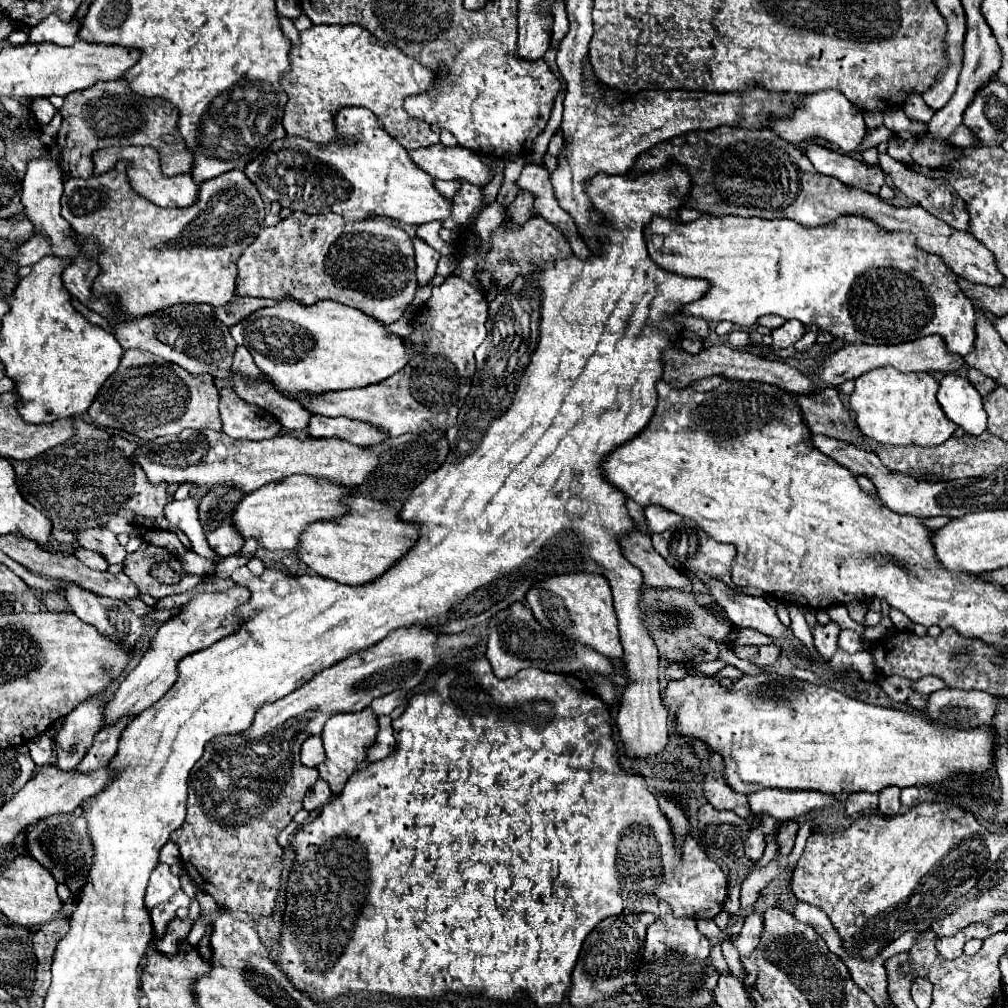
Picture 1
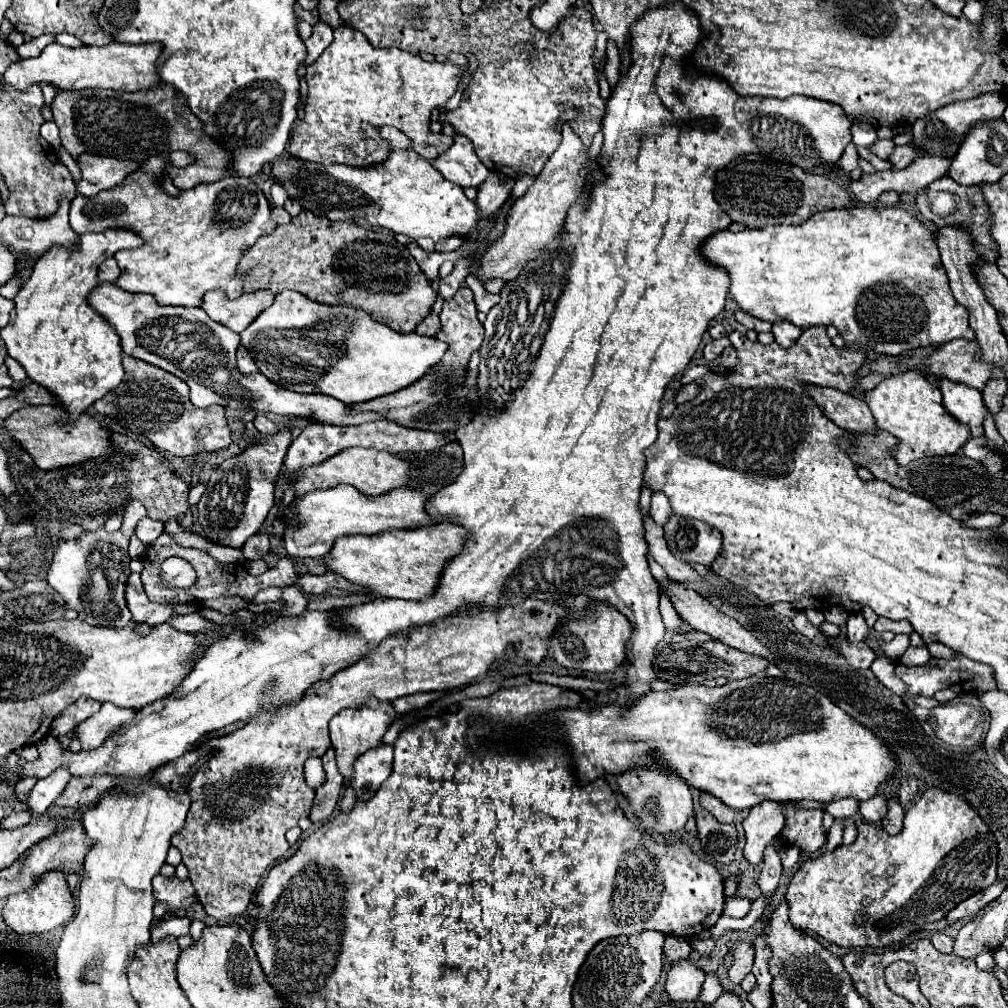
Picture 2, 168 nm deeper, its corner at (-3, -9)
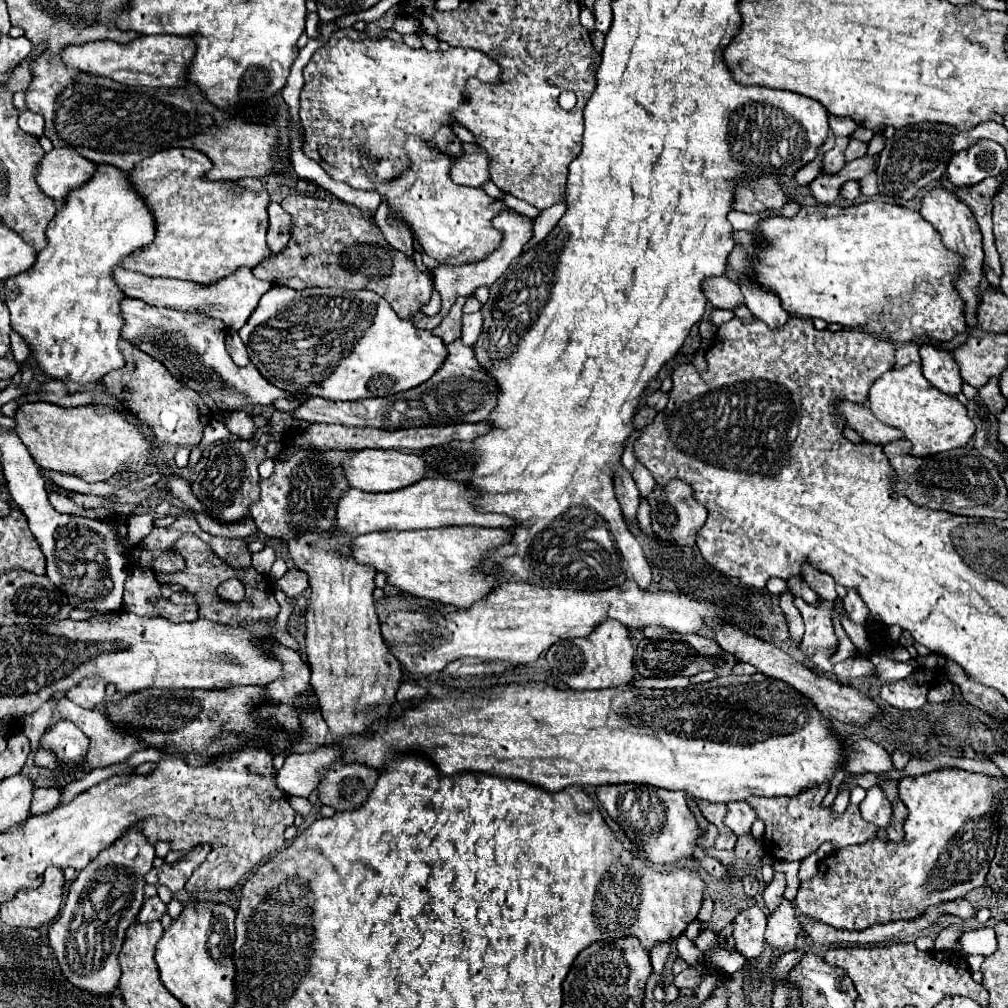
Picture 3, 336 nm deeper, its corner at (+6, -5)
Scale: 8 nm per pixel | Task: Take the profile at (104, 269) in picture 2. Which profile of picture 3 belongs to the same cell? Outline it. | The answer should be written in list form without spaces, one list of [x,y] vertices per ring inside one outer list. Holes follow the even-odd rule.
[[[125,268],[115,270],[115,282],[129,298],[141,298],[147,304],[165,306],[165,308],[173,308],[173,310],[207,312],[209,316],[223,320],[231,330],[239,330],[249,320],[249,316],[257,308],[261,296],[271,288],[271,284],[267,280],[255,278],[251,268],[239,268],[231,276],[219,280],[215,286],[209,286],[209,288],[203,288],[203,286],[193,284],[193,282],[183,282],[183,280],[151,278],[151,276],[139,274],[139,272],[129,272]]]

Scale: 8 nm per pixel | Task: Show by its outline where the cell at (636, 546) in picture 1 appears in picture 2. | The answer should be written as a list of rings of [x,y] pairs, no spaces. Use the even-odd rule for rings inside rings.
[[[674,580],[658,582],[658,586],[660,586],[660,592],[664,592],[664,594],[668,596],[668,600],[670,600],[672,606],[674,606],[674,610],[676,610],[694,630],[706,632],[706,634],[710,634],[714,640],[718,640],[718,642],[722,642],[722,644],[726,644],[726,646],[732,646],[732,648],[736,648],[736,650],[742,650],[742,652],[748,652],[748,654],[758,654],[758,656],[764,656],[764,658],[772,660],[772,654],[768,652],[768,648],[766,648],[762,642],[758,642],[758,640],[756,640],[744,626],[740,626],[734,618],[730,618],[730,616],[722,614],[720,610],[716,610],[716,608],[714,608],[704,596],[700,596],[698,592],[688,590],[688,588],[684,588],[682,584],[678,584],[678,582],[674,582]]]

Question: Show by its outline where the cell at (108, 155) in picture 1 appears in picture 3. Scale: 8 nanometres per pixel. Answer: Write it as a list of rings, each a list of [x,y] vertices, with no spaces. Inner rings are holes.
[[[53,148],[43,156],[35,182],[55,202],[63,202],[67,192],[85,184],[93,172],[93,162],[79,156],[73,148]]]

